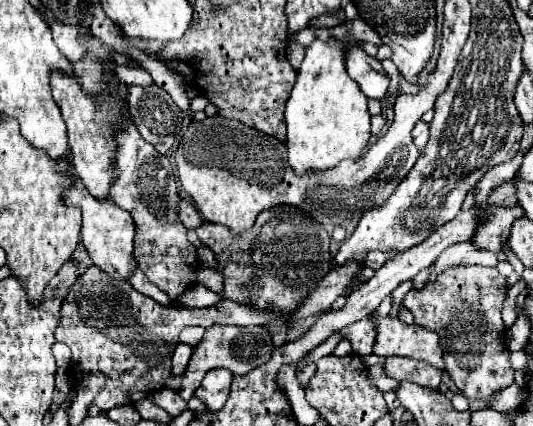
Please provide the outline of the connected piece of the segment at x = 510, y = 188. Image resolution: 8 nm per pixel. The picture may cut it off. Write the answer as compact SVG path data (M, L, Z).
M515 180L507 182L507 184L501 184L499 188L495 188L491 192L491 202L493 204L501 204L501 206L513 206L517 202L517 196L515 196L517 188L515 188Z

